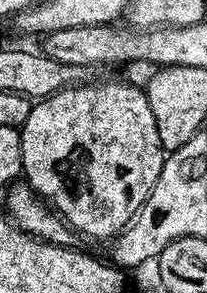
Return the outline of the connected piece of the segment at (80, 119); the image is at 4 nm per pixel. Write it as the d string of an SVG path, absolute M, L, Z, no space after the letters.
M125 79L101 81L98 85L93 84L70 85L69 88L60 89L58 93L52 93L50 97L38 100L34 104L31 115L27 115L27 123L23 123L20 128L23 139L23 167L21 171L24 180L37 192L38 197L48 202L80 236L82 233L85 237L112 239L137 216L147 195L151 195L151 187L155 187L155 179L159 179L159 171L165 162L167 150L161 145L159 127L155 127L155 115L151 115L151 103L142 86L131 85Z

